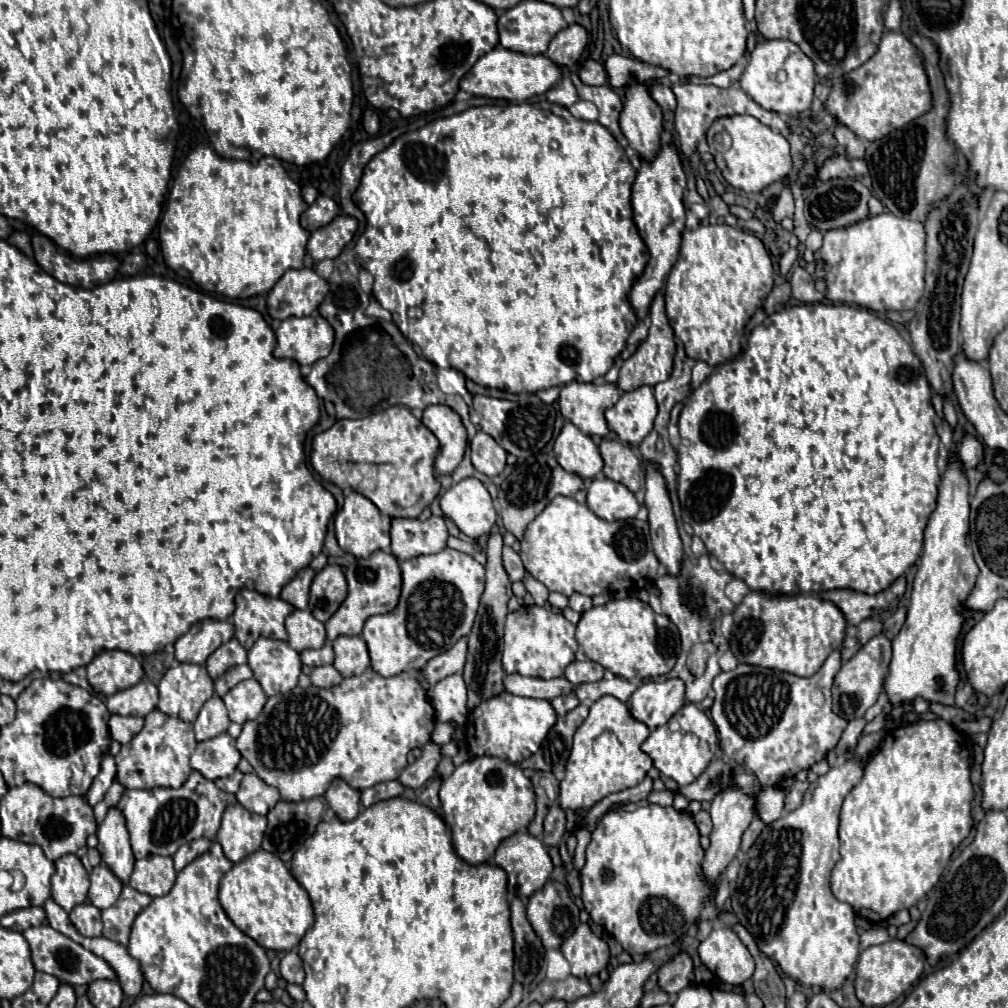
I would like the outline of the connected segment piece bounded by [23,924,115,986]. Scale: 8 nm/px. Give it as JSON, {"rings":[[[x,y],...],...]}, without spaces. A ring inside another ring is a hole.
{"rings":[[[49,924],[29,928],[29,930],[23,932],[23,936],[27,938],[27,942],[31,946],[35,970],[47,972],[47,974],[59,978],[59,982],[63,982],[63,984],[71,984],[71,986],[75,986],[75,984],[91,984],[93,980],[99,980],[99,978],[115,980],[115,972],[111,970],[111,966],[103,958],[99,958],[93,952],[85,950],[81,944],[73,942],[65,934],[53,930]]]}

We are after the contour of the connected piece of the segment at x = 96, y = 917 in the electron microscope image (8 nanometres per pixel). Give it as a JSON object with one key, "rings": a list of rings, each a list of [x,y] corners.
{"rings":[[[83,902],[75,906],[69,912],[69,918],[73,926],[83,934],[83,936],[101,936],[103,924],[101,924],[101,910],[93,906],[91,902]]]}

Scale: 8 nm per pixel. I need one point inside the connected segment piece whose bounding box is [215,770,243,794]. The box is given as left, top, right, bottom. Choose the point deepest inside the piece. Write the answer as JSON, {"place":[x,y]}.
{"place":[230,784]}

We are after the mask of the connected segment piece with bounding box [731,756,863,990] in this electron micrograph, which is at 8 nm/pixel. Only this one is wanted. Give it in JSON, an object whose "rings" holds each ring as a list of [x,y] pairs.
{"rings":[[[851,756],[841,766],[833,766],[827,774],[819,776],[803,798],[803,804],[783,814],[779,820],[763,828],[763,838],[749,848],[747,858],[741,862],[737,890],[731,896],[733,912],[739,916],[741,924],[755,936],[759,950],[775,960],[783,972],[803,986],[821,986],[823,990],[841,988],[847,976],[855,968],[859,956],[859,934],[855,926],[855,912],[849,904],[839,902],[829,888],[829,874],[839,860],[839,812],[843,798],[863,776],[863,760]]]}

